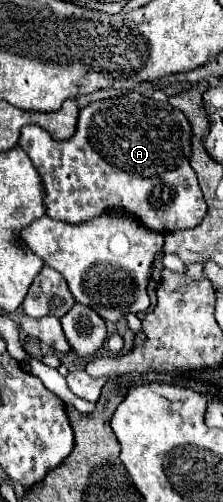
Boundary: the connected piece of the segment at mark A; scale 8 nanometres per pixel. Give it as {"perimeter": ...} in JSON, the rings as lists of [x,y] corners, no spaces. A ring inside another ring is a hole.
{"perimeter":[[[136,92],[92,102],[78,112],[76,132],[70,140],[54,140],[40,126],[22,126],[18,146],[30,156],[40,174],[46,216],[54,220],[80,224],[94,216],[102,216],[108,210],[122,210],[146,228],[168,234],[174,230],[196,228],[206,214],[206,202],[190,166],[190,124],[186,116],[170,104],[160,104]]]}

